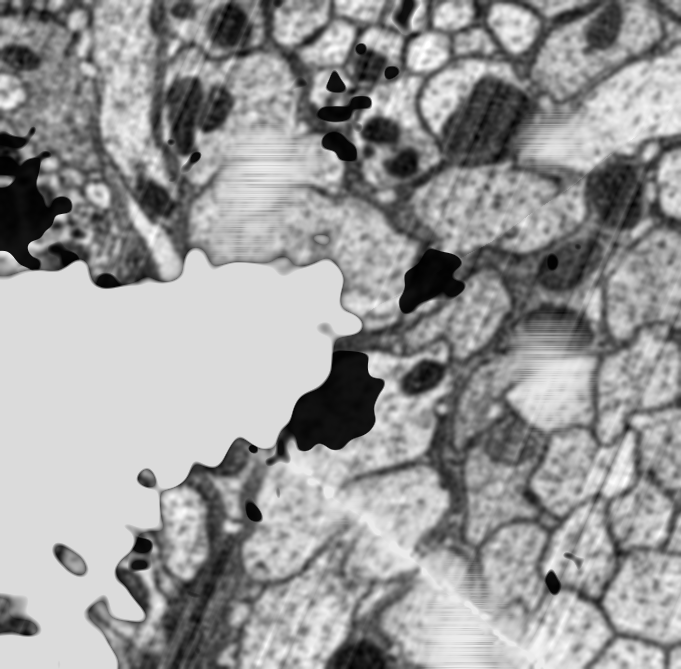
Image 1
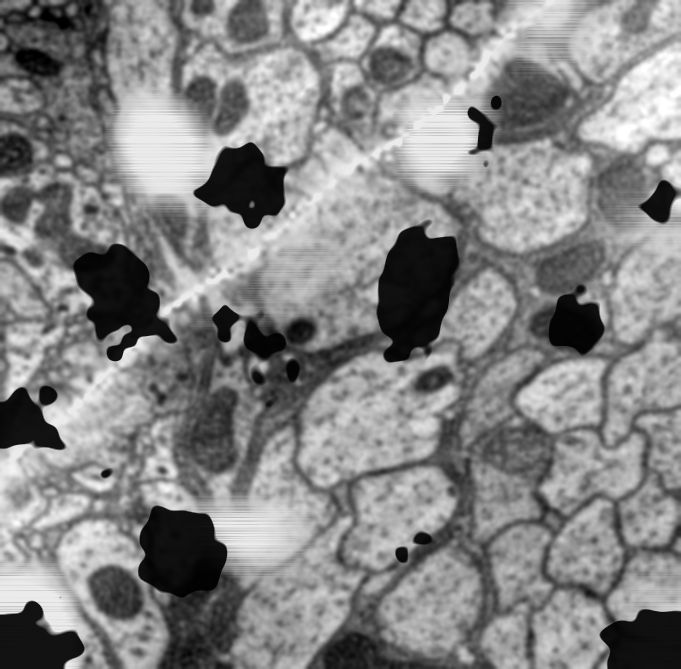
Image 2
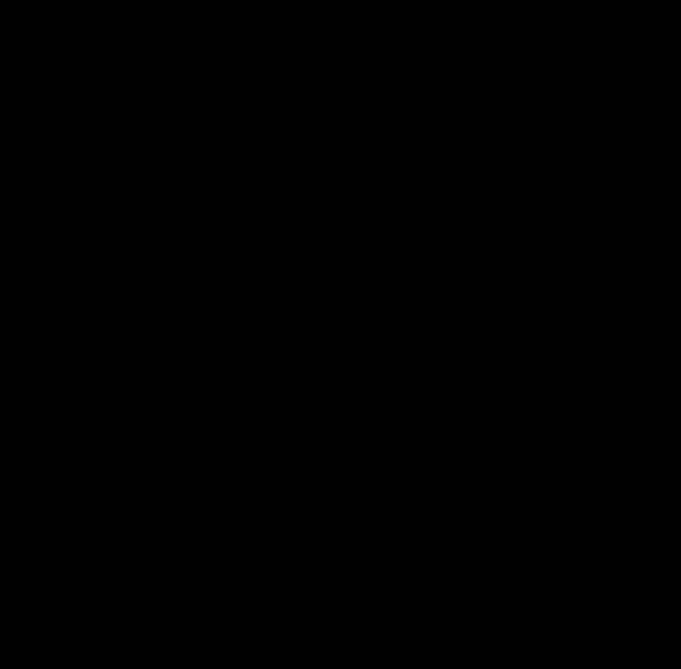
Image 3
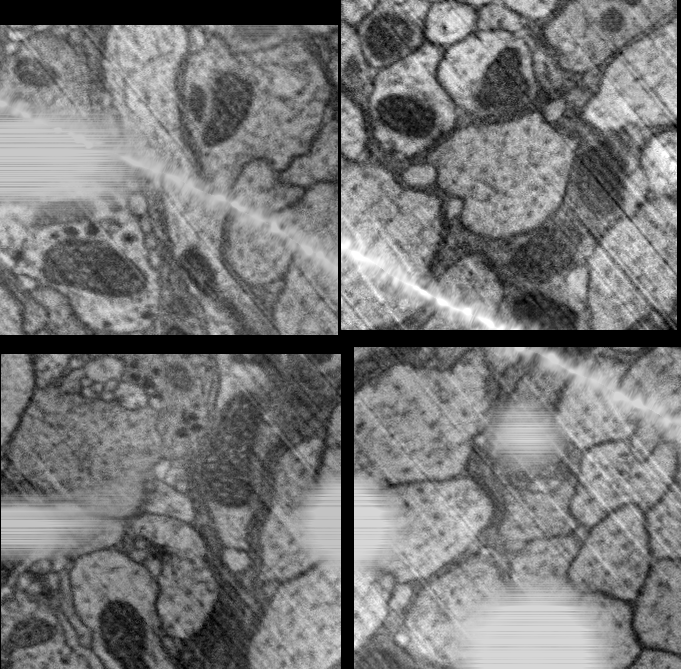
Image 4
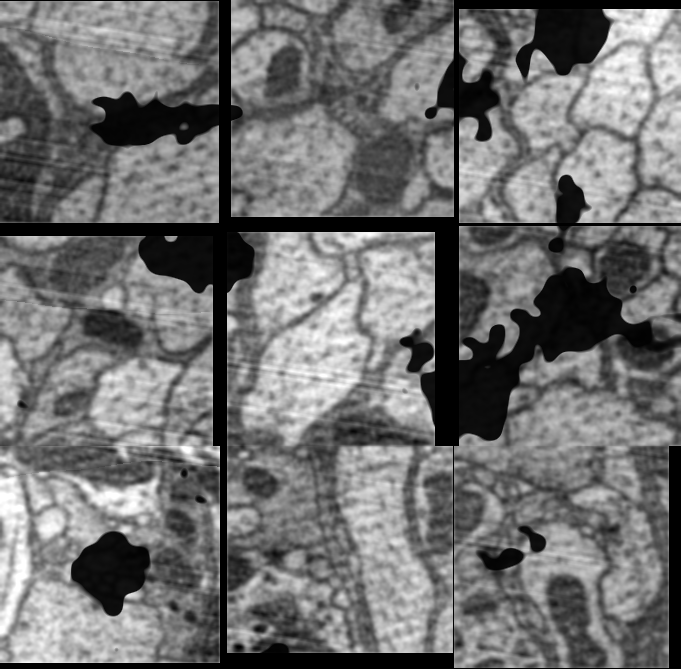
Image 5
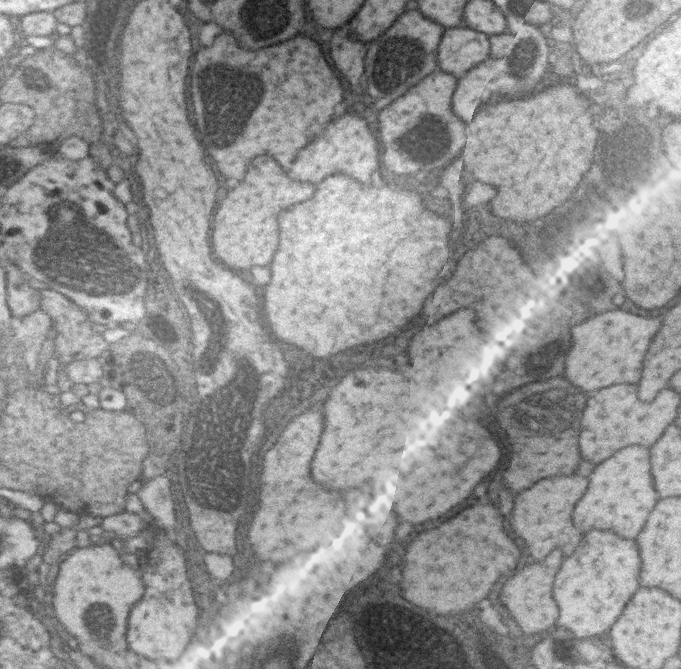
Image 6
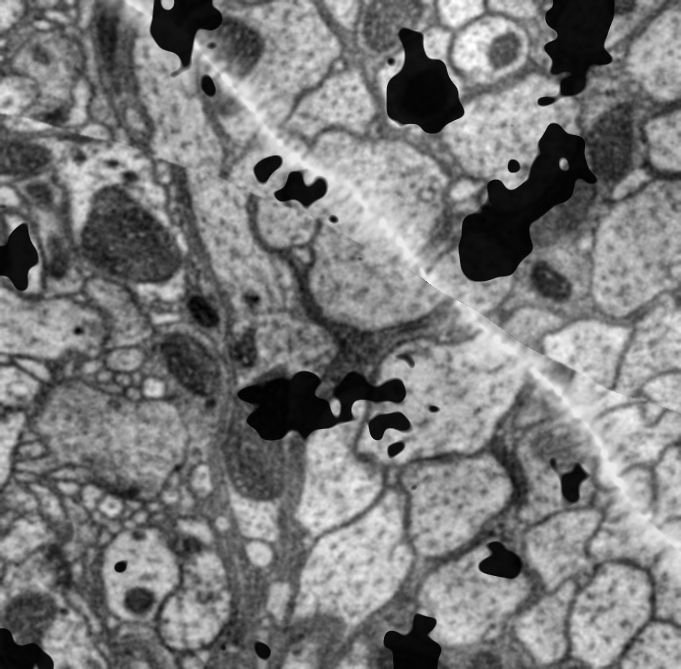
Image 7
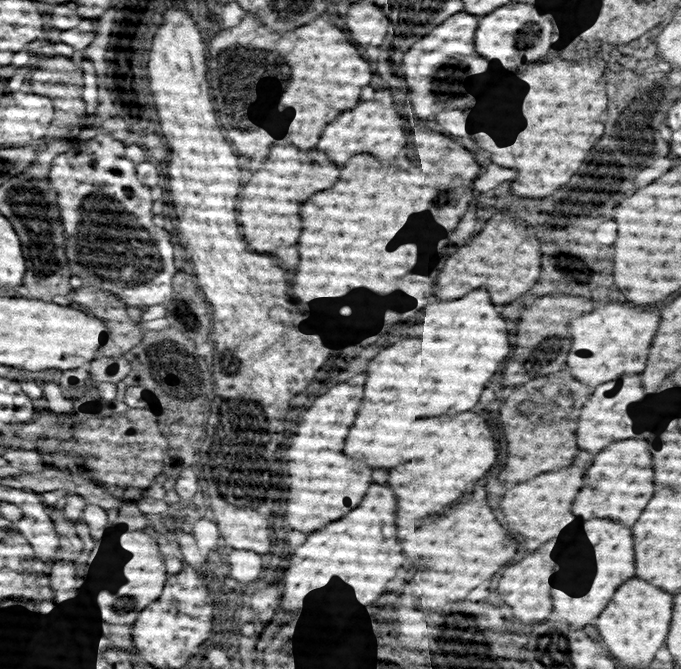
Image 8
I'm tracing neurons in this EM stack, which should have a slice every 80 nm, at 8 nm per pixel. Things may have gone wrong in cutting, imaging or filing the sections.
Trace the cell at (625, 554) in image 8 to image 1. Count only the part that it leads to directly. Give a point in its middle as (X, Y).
(566, 632)

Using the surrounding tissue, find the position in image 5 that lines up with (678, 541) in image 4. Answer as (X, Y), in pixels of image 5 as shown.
(673, 87)

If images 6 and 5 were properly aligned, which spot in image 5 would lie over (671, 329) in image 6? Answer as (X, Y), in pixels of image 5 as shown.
(204, 368)

